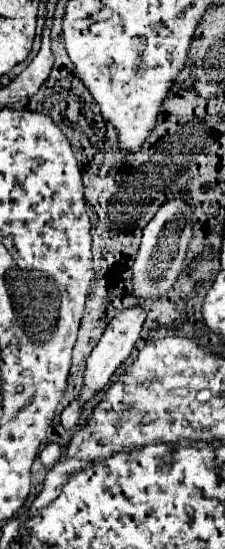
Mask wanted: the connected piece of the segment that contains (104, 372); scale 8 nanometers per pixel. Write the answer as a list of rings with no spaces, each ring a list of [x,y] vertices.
[[[128,307],[120,313],[116,313],[112,317],[112,321],[108,323],[108,327],[104,329],[98,345],[92,349],[90,357],[88,357],[88,367],[86,367],[86,373],[84,373],[84,387],[82,387],[82,393],[80,393],[80,399],[74,401],[72,405],[68,405],[64,411],[62,411],[62,425],[66,429],[72,429],[76,427],[78,419],[80,419],[80,409],[82,405],[94,397],[96,391],[100,391],[102,387],[106,387],[106,383],[110,381],[110,377],[114,375],[114,371],[128,359],[130,351],[134,349],[134,343],[138,341],[140,337],[140,331],[142,331],[142,323],[146,319],[146,311],[142,307]]]

